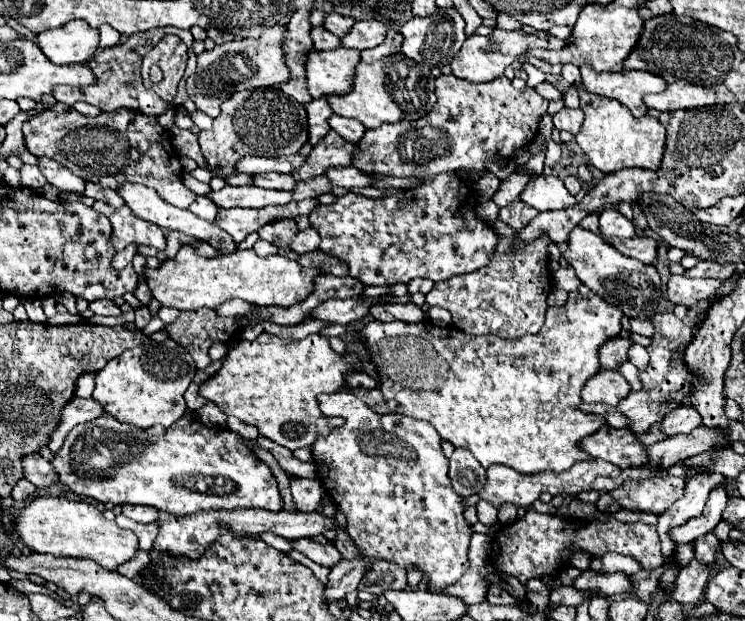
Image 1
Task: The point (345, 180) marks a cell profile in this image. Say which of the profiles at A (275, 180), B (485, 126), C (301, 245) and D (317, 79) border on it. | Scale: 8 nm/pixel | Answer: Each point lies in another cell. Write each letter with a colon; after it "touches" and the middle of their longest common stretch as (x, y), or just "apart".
A: apart
B: touches (362, 170)
C: apart
D: apart

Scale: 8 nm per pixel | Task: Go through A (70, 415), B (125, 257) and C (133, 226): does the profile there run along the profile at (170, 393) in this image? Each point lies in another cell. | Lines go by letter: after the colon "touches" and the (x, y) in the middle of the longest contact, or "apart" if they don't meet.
A: touches (99, 404)
B: apart
C: apart

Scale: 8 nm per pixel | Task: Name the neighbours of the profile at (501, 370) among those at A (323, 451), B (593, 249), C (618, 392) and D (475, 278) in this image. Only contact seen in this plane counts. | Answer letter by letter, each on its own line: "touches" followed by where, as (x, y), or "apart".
A: touches (423, 420)
B: touches (603, 299)
C: touches (585, 384)
D: touches (502, 337)

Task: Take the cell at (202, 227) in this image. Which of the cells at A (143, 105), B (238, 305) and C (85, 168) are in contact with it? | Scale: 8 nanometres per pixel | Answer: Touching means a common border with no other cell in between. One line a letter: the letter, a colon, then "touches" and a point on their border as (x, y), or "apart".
A: apart
B: apart
C: touches (156, 193)

